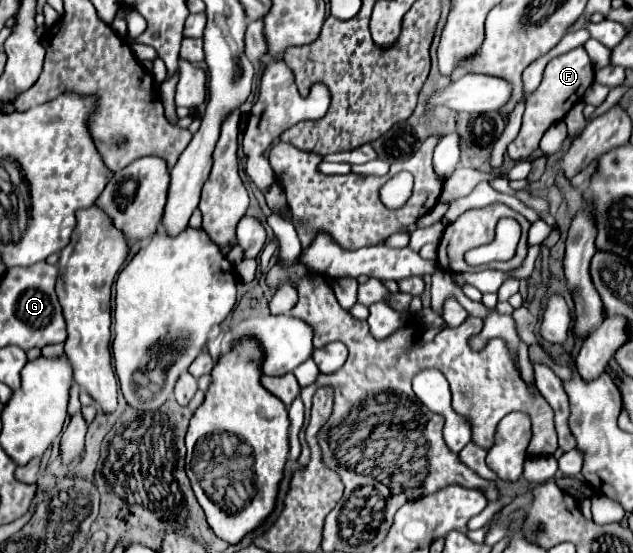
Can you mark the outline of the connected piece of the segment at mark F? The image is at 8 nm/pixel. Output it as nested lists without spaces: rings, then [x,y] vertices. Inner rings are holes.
[[[576,47],[568,53],[552,59],[544,69],[544,77],[542,77],[542,83],[538,85],[538,89],[526,97],[526,111],[522,117],[522,127],[520,127],[518,137],[508,145],[508,155],[514,161],[528,159],[538,149],[538,143],[540,143],[542,135],[546,133],[546,129],[550,125],[554,125],[558,119],[564,119],[564,115],[572,109],[572,105],[582,101],[582,95],[586,93],[586,89],[592,83],[594,83],[594,67],[592,67],[584,47]]]

